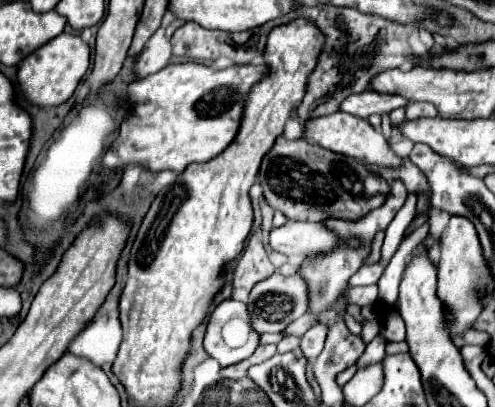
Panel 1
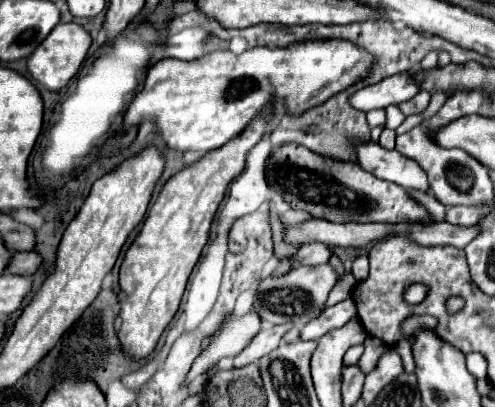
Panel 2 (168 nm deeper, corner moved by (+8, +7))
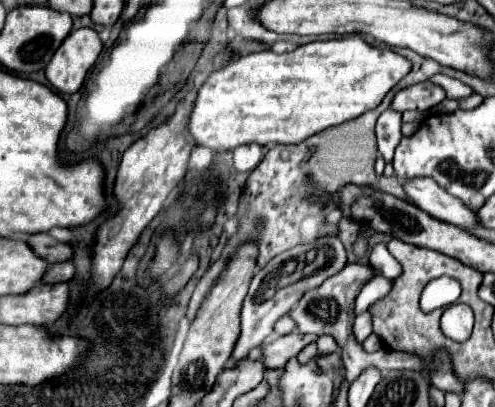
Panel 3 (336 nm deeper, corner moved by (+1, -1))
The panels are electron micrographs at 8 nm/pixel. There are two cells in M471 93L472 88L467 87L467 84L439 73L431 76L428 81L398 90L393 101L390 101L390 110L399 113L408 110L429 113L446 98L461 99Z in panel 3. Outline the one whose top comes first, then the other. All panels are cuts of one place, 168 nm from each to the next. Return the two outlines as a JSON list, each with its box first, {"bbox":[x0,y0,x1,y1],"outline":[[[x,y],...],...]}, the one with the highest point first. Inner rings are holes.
[{"bbox":[428,74,472,99],"outline":[[[435,74],[428,81],[433,83],[433,85],[443,88],[443,91],[446,93],[446,98],[449,99],[461,99],[472,93],[472,88],[467,87],[467,84],[445,74]]]},{"bbox":[390,81,446,113],"outline":[[[425,81],[398,90],[393,96],[393,101],[390,101],[390,110],[399,113],[408,110],[429,113],[445,99],[446,93],[443,88]]]}]

